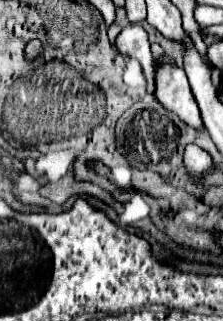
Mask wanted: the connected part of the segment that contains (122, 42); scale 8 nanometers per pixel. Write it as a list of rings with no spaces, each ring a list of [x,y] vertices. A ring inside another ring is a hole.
[[[132,23],[126,25],[114,43],[114,49],[130,59],[136,59],[142,65],[142,71],[146,75],[148,81],[148,91],[154,93],[154,57],[150,53],[150,43],[148,43],[148,35],[142,29],[142,25]]]

